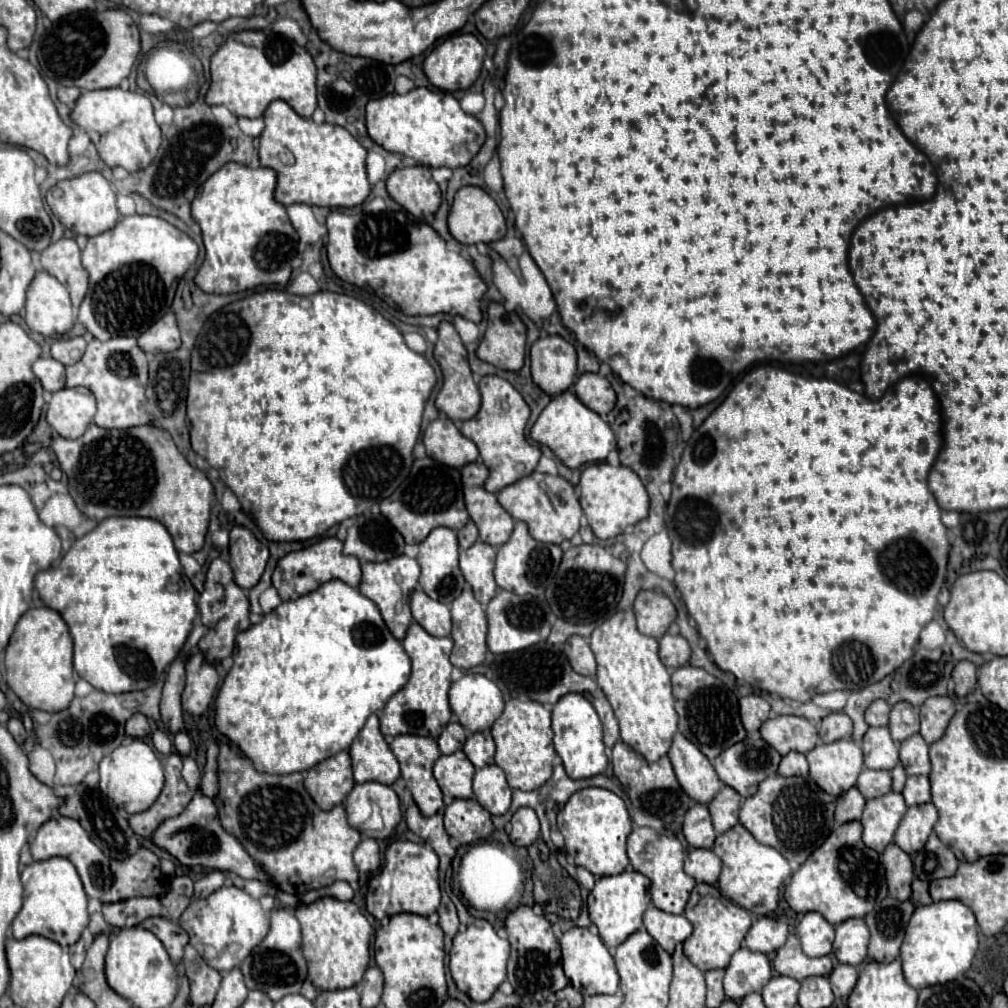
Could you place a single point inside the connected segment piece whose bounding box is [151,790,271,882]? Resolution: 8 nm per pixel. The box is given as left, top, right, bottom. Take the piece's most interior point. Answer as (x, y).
(195, 838)

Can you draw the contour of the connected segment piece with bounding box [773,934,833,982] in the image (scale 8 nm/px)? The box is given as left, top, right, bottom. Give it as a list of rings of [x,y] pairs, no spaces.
[[[789,934],[787,942],[777,950],[773,968],[783,976],[791,976],[801,982],[809,976],[825,976],[825,974],[829,976],[833,962],[829,956],[821,956],[821,958],[805,956],[799,938],[795,934]]]

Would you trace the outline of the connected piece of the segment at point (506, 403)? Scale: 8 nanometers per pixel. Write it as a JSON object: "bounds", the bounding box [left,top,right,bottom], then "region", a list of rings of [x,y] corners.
{"bounds":[461,376,541,492],"region":[[[483,376],[479,382],[479,390],[483,398],[481,410],[477,412],[477,416],[461,424],[461,432],[463,436],[467,436],[477,444],[483,464],[489,468],[489,478],[485,482],[485,488],[489,492],[499,492],[505,486],[521,480],[523,476],[529,476],[541,458],[541,450],[539,446],[533,446],[525,440],[529,406],[507,380],[499,376]]]}

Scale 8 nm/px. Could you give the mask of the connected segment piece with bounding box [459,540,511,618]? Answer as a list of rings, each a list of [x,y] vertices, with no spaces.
[[[481,540],[475,542],[471,548],[463,550],[459,556],[459,568],[461,568],[467,584],[473,588],[475,598],[483,604],[485,618],[487,618],[487,602],[493,596],[497,596],[499,590],[511,592],[511,588],[501,588],[499,584],[495,584],[495,578],[493,578],[495,556],[497,556],[497,550],[491,544],[485,544]]]

